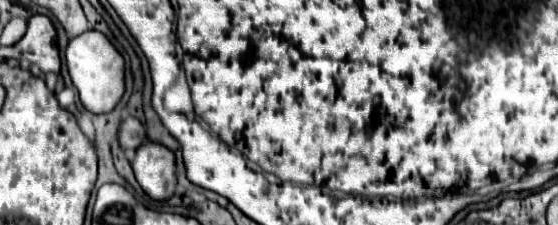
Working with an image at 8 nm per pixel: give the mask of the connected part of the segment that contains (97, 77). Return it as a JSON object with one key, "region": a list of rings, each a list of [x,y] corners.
{"region":[[[97,30],[83,32],[81,36],[69,40],[65,56],[67,56],[69,76],[75,88],[79,90],[81,104],[93,114],[111,112],[119,104],[125,92],[125,60],[109,42],[109,38]]]}

